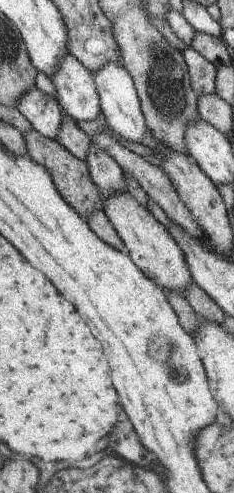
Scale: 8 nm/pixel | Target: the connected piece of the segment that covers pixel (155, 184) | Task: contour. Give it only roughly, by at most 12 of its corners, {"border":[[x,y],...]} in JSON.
{"border":[[104,131],[91,140],[139,183],[171,221],[202,241],[167,175]]}

